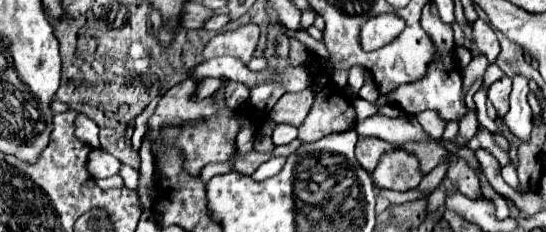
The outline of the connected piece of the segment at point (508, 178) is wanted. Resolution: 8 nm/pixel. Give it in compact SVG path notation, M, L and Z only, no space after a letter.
M508 164L506 168L502 168L502 178L504 178L504 182L506 182L508 186L512 186L518 194L526 194L526 190L520 188L520 182L518 182L518 176L516 176L516 170L514 170L512 164Z

